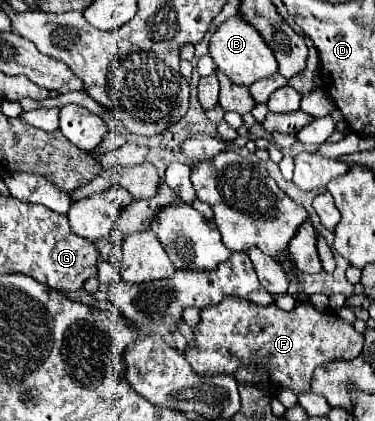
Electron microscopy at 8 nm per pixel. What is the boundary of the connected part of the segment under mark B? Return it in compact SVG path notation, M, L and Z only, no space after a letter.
M232 16L216 28L216 32L210 38L210 56L216 68L222 70L234 84L250 86L256 80L278 72L276 58L268 50L268 44L258 32L254 32L254 26L250 26L242 16Z

